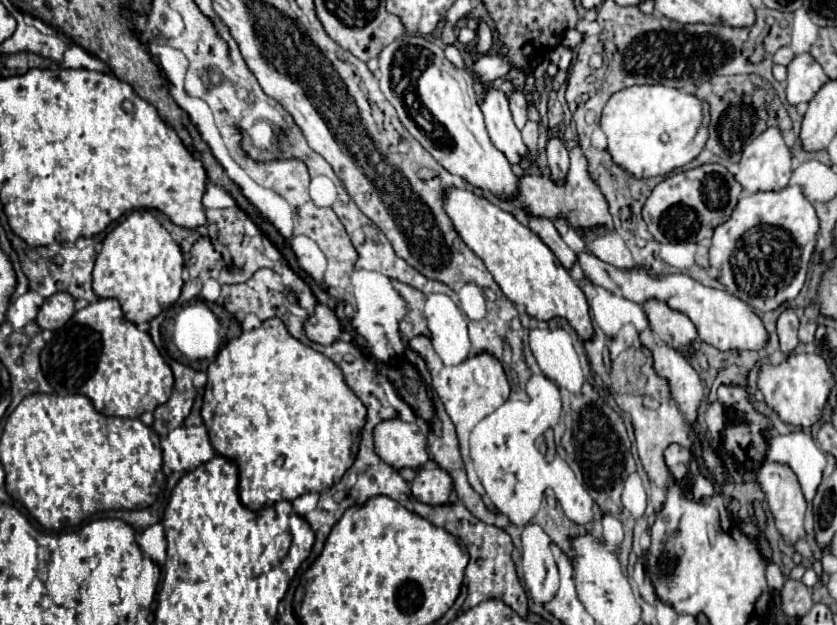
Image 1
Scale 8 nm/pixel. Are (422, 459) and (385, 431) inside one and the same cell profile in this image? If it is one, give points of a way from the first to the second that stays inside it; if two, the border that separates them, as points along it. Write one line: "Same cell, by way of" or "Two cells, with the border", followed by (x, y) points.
Same cell, by way of (415, 450), (395, 432)

